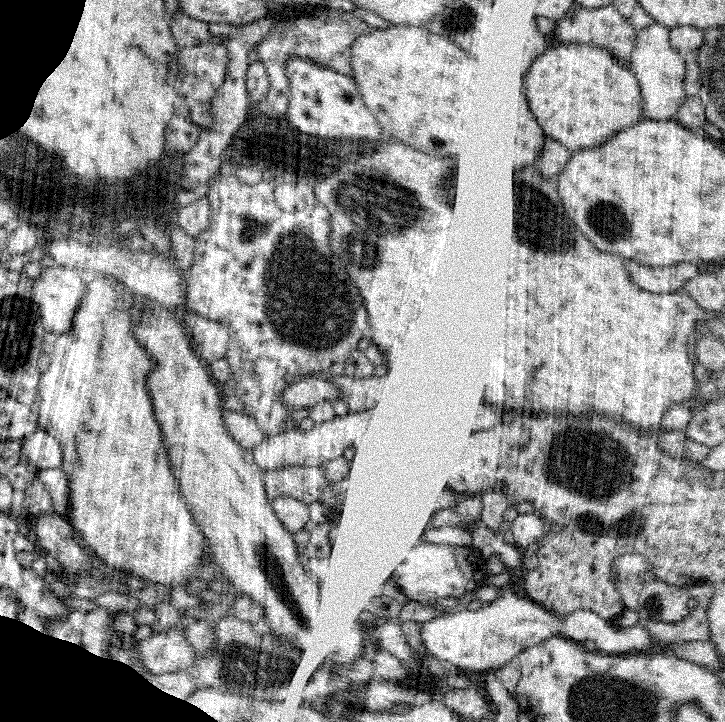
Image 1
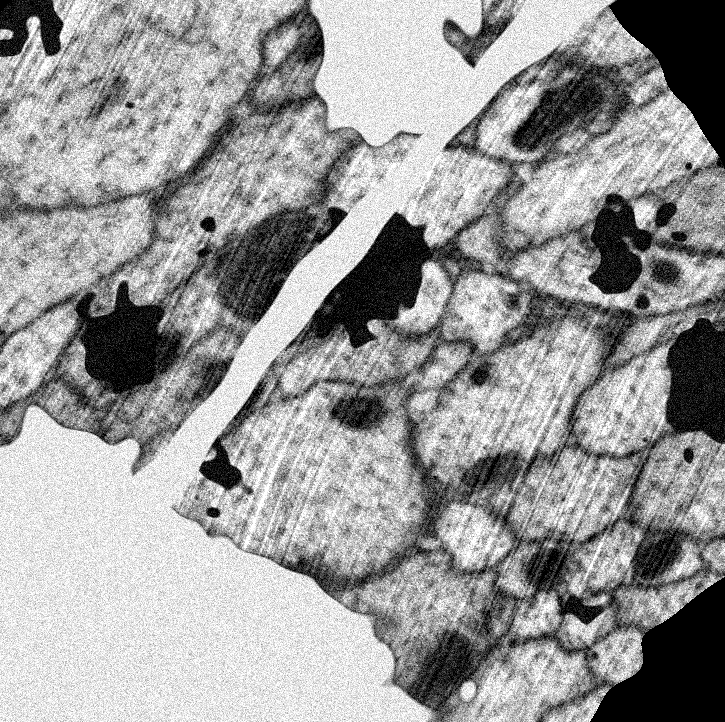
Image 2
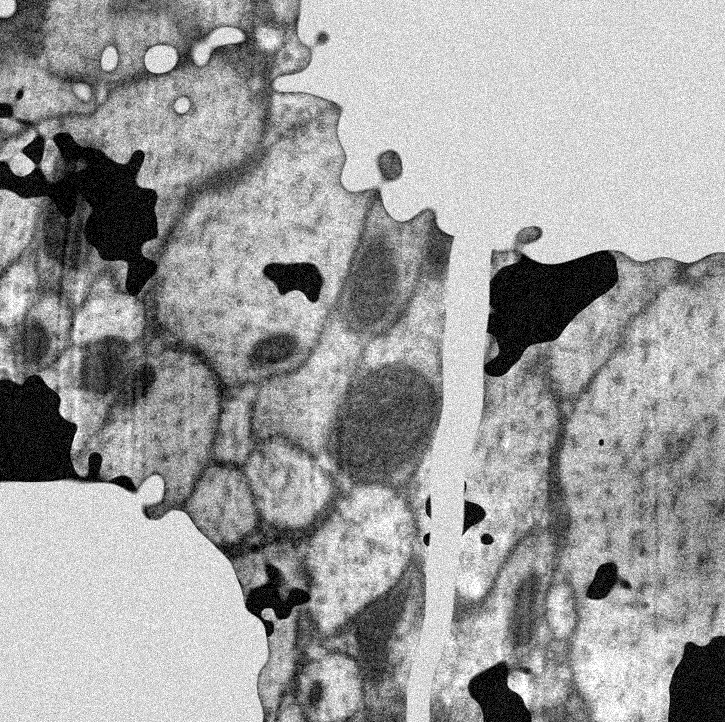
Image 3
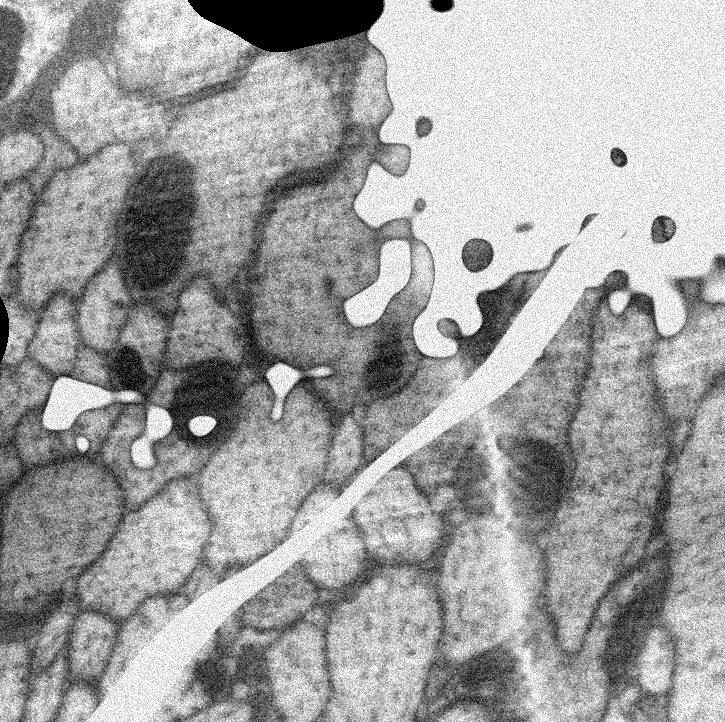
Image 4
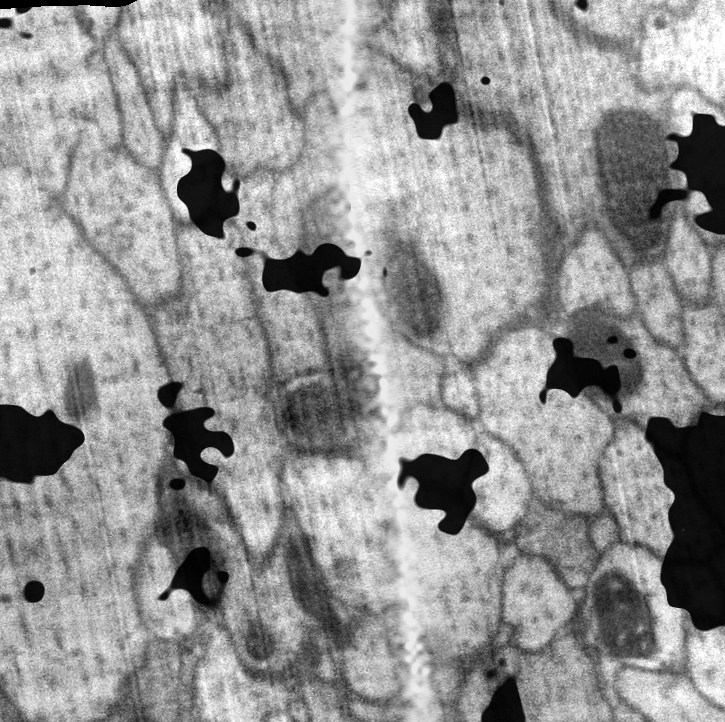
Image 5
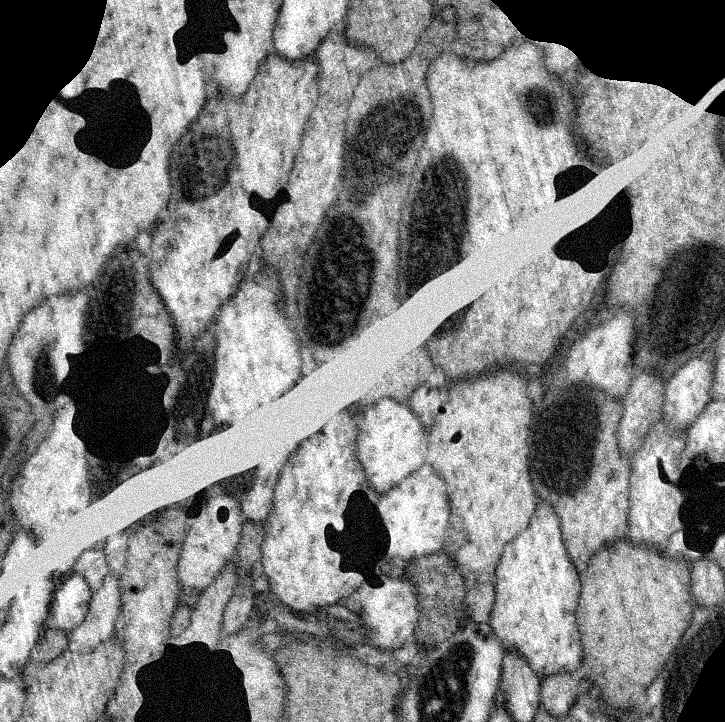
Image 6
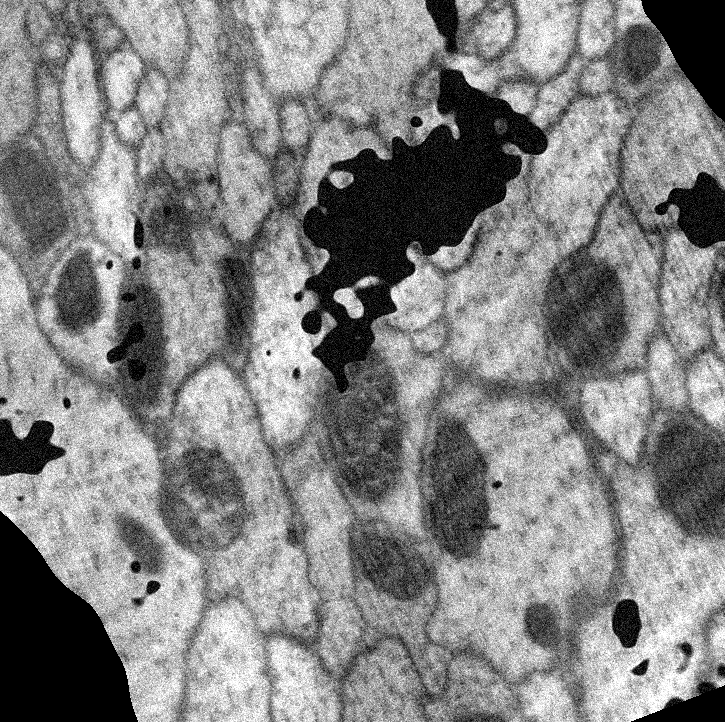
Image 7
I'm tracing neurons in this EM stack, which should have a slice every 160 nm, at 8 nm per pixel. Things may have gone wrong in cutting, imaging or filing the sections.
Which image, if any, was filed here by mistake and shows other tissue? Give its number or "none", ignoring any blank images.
1

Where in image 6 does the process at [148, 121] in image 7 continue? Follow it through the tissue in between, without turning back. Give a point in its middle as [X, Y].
[105, 608]

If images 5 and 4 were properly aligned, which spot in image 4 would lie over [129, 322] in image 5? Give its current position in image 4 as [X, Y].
[718, 378]

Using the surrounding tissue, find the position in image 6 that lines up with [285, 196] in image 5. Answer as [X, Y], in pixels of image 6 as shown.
[363, 105]

